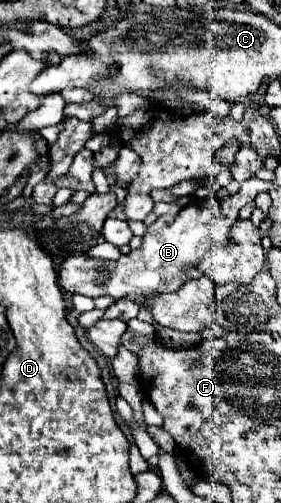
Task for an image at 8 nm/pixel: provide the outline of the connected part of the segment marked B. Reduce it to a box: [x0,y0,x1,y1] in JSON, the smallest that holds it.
[57,200,239,300]

